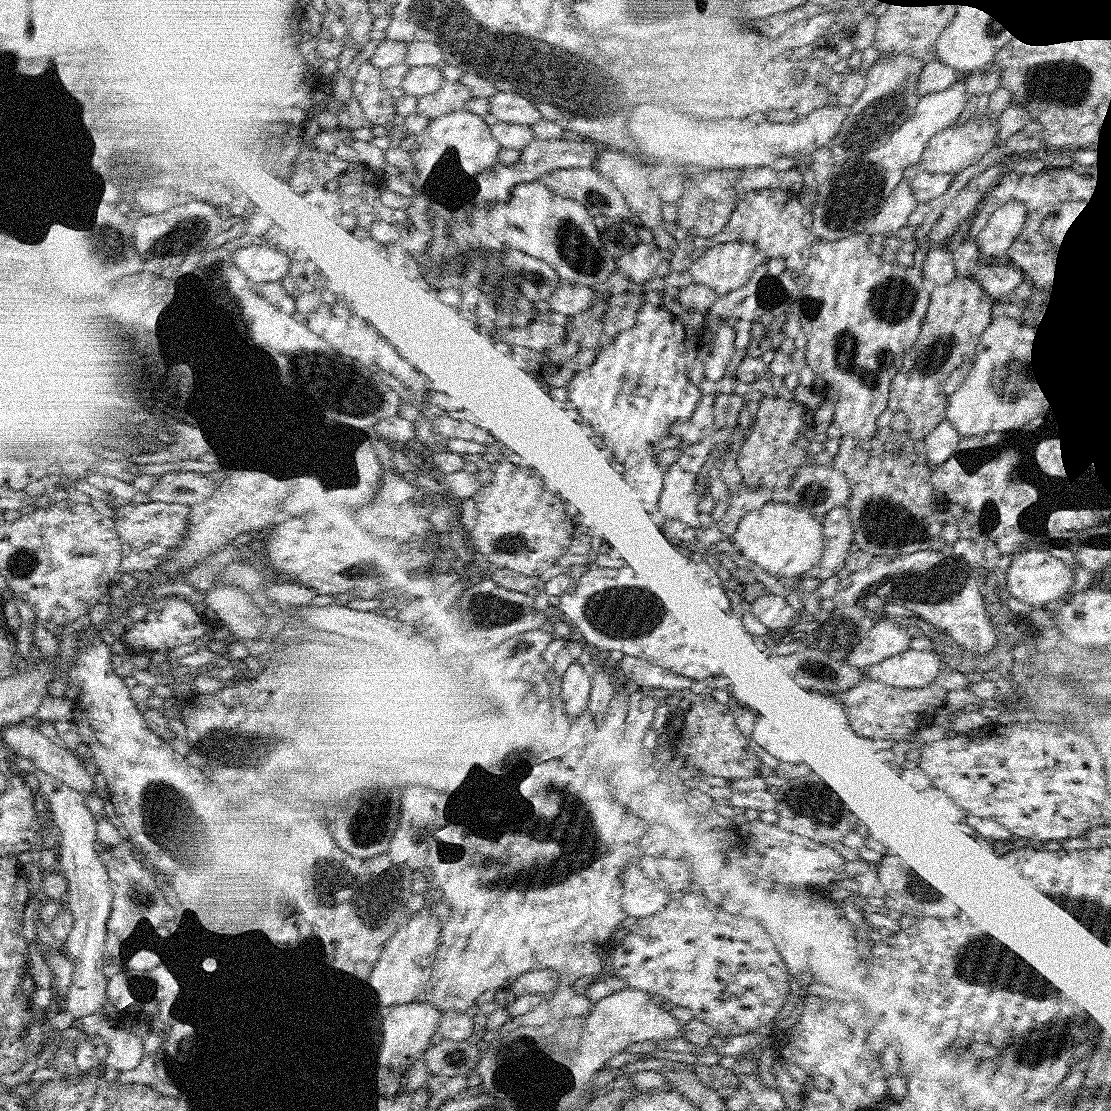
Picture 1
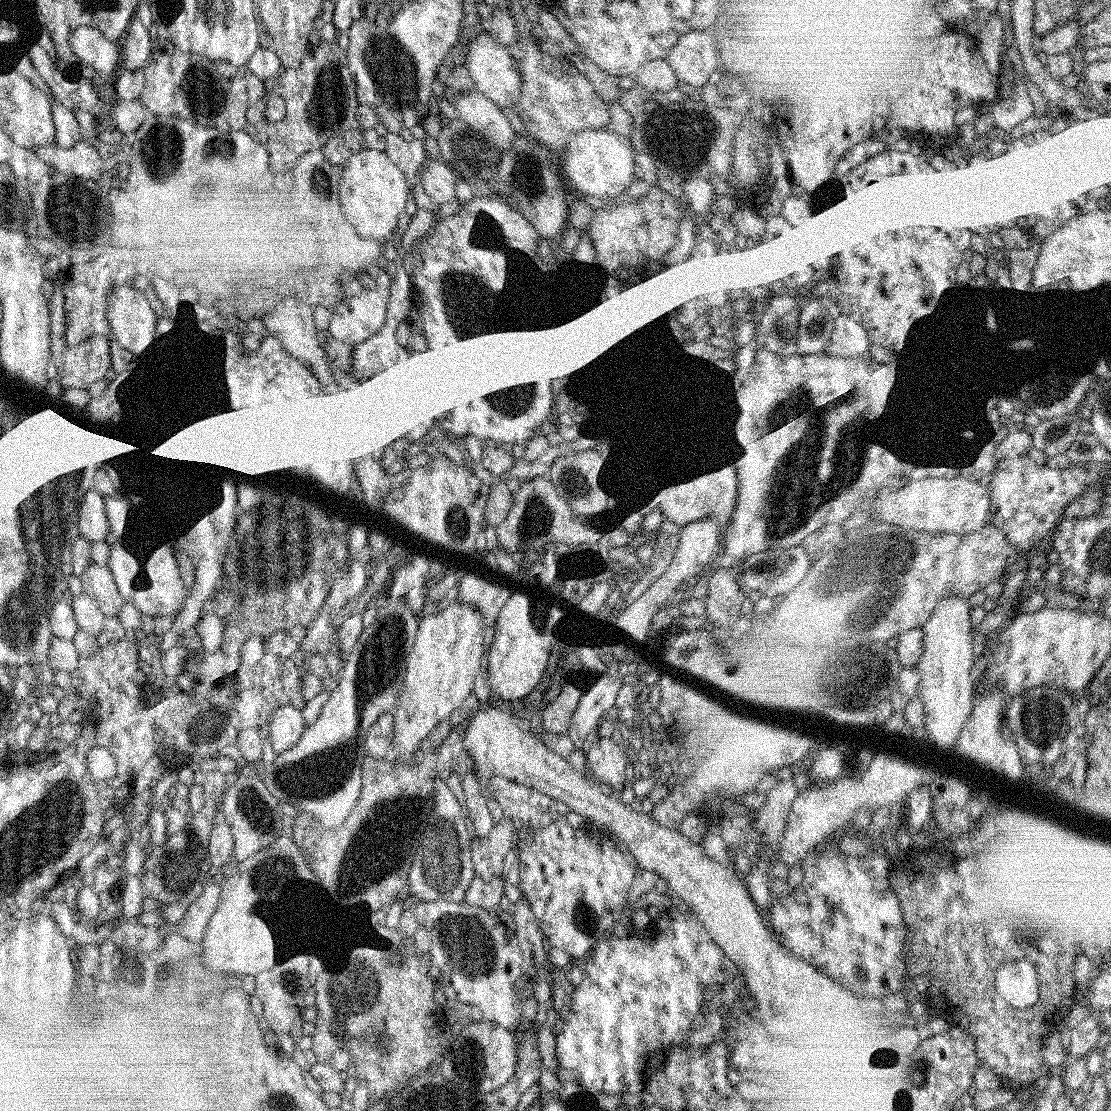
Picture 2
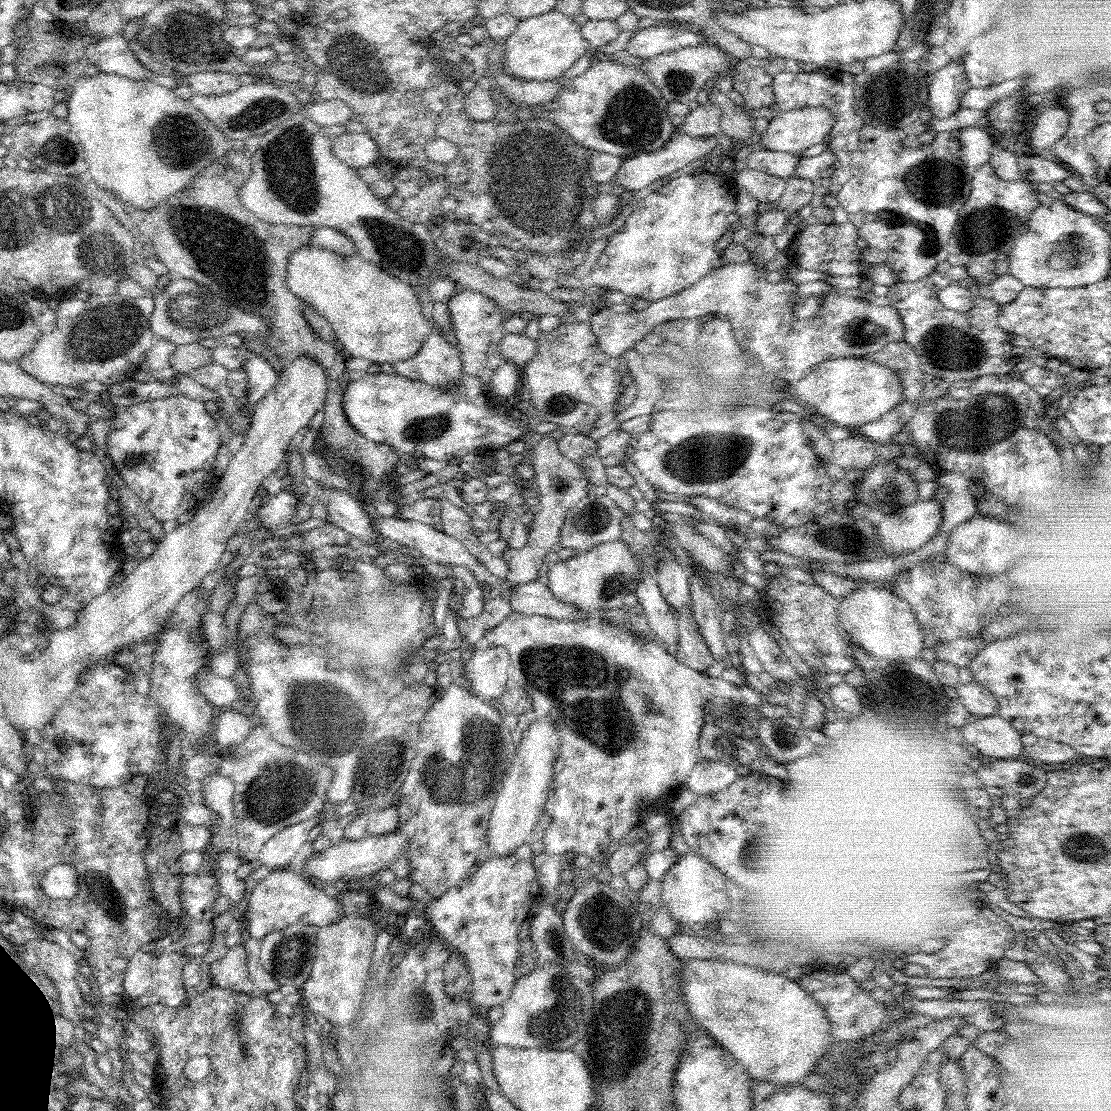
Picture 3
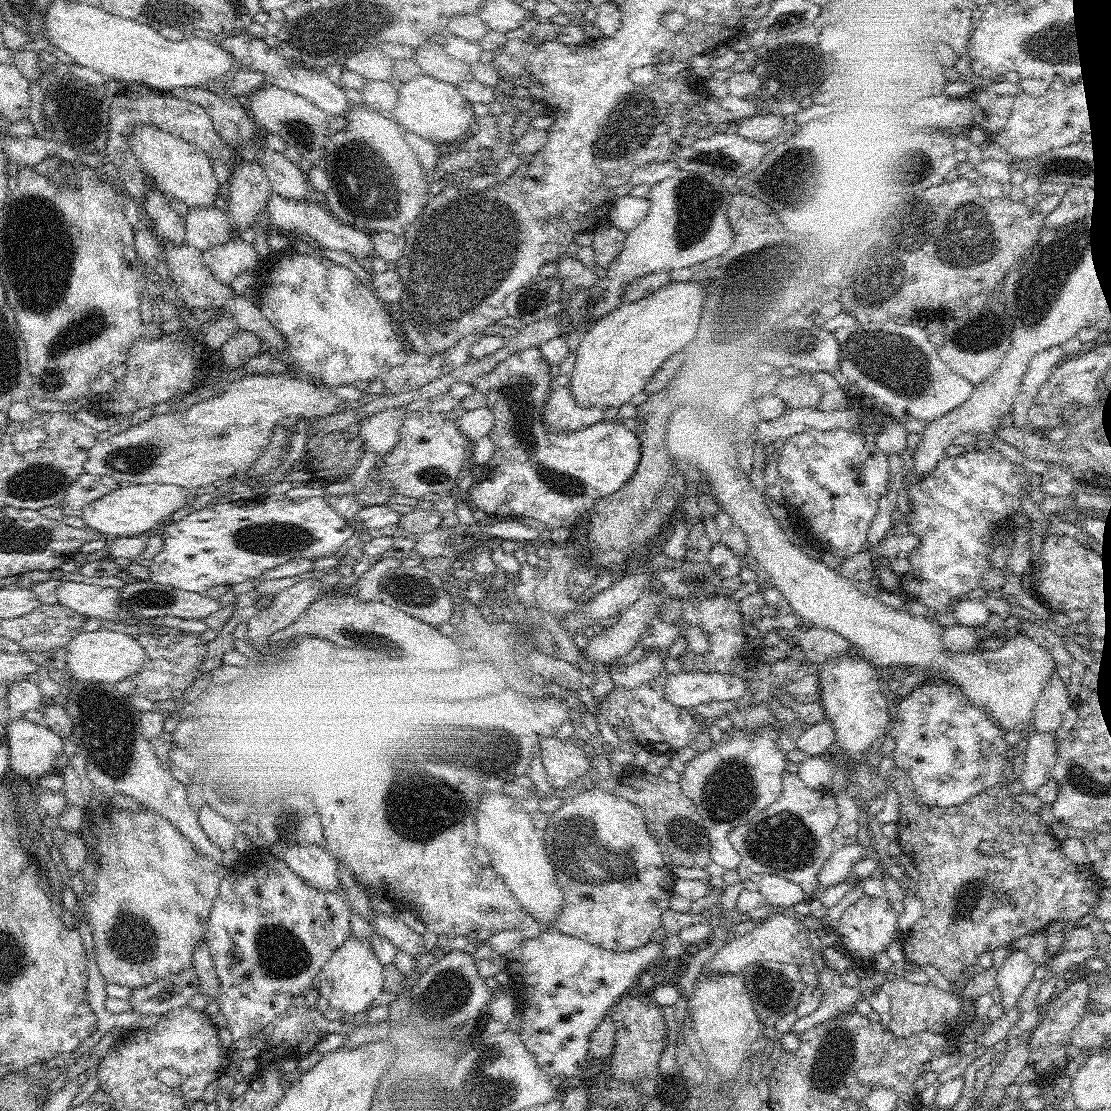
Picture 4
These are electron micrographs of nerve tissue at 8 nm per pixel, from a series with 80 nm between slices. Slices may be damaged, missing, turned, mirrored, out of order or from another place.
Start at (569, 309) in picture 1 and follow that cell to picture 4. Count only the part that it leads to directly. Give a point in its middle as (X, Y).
(313, 220)

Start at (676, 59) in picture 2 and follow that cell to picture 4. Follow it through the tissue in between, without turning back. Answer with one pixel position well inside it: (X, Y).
(30, 747)

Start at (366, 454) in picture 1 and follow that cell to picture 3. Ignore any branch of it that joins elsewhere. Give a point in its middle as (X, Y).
(377, 318)

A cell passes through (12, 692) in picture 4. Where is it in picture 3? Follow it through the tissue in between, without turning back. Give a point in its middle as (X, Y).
(979, 702)

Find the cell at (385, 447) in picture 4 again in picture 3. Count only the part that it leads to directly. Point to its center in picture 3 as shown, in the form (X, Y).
(846, 327)

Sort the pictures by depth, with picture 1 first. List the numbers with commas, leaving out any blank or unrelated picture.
1, 2, 3, 4

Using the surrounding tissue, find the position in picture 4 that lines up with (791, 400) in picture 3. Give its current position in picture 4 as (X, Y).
(189, 508)

